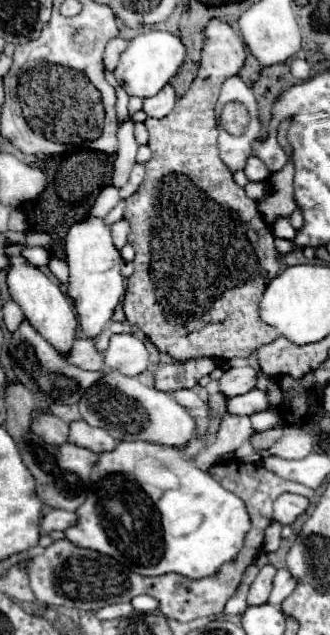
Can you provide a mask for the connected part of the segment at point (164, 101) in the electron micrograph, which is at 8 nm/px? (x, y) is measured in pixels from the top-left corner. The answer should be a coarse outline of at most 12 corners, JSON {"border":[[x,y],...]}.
{"border":[[164,85],[154,97],[144,99],[150,117],[164,117],[176,105],[172,85]]}

